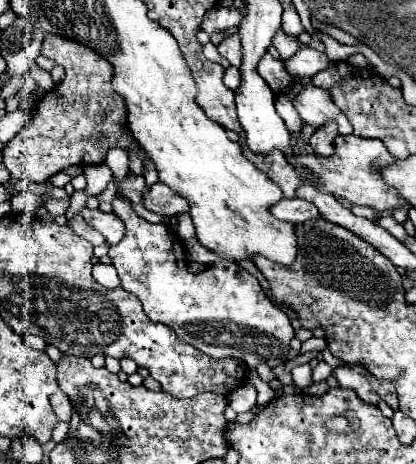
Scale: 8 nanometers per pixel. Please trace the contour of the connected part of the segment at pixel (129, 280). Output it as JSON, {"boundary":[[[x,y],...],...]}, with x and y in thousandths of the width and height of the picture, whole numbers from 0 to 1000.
{"boundary":[[[293,418],[269,435],[274,461],[288,466],[303,483],[303,509],[288,526],[264,530],[269,573],[284,582],[288,616],[337,642],[346,672],[365,694],[385,694],[409,703],[433,733],[466,746],[471,754],[510,767],[510,772],[563,772],[591,780],[601,793],[615,793],[625,780],[649,793],[683,789],[697,763],[697,733],[707,728],[707,707],[697,703],[692,681],[663,664],[635,634],[620,603],[577,578],[567,565],[548,565],[524,556],[481,591],[462,591],[452,582],[452,565],[438,539],[438,526],[418,500],[409,500],[394,483],[361,483],[327,466],[308,427]]]}

